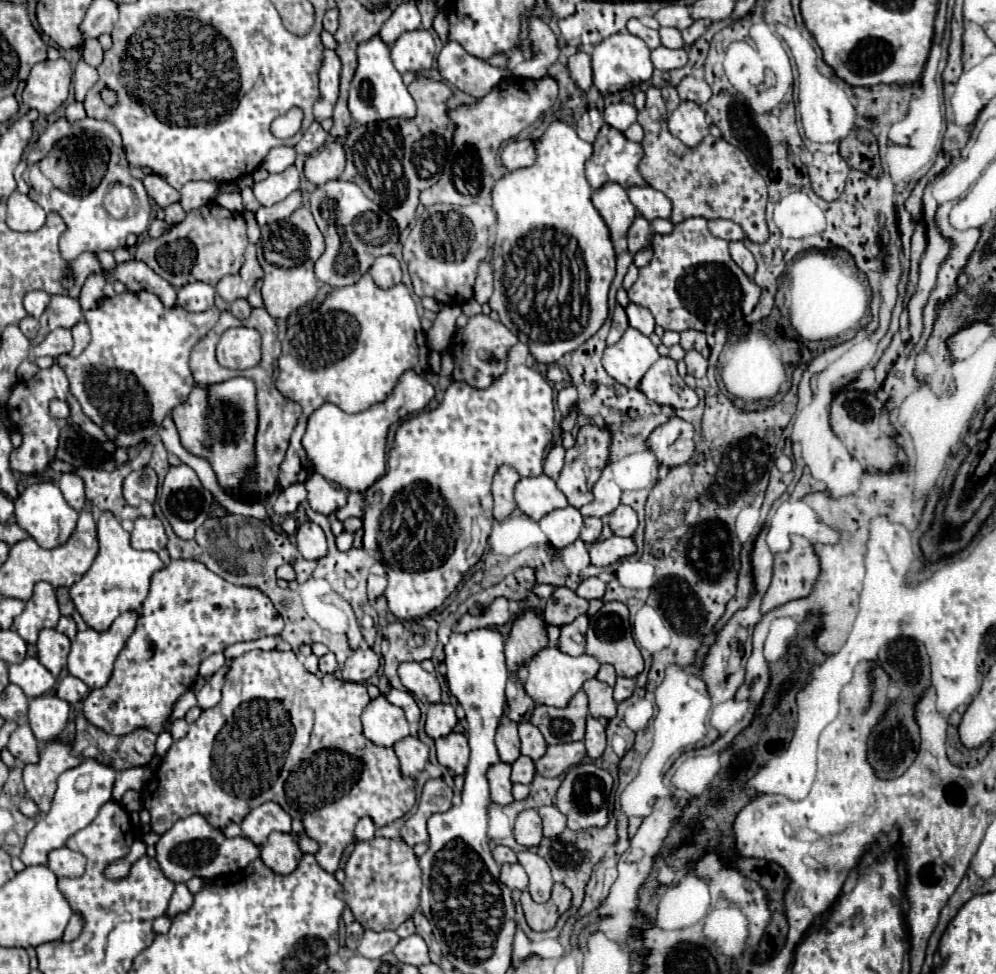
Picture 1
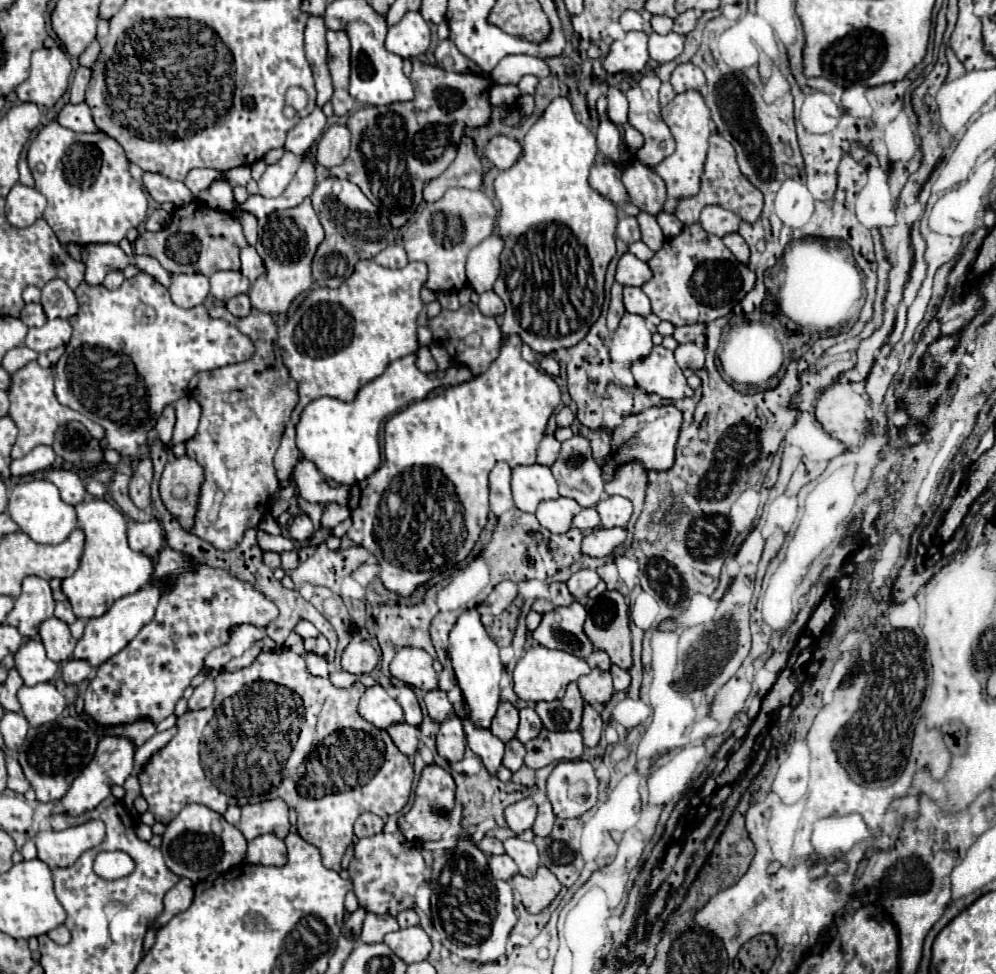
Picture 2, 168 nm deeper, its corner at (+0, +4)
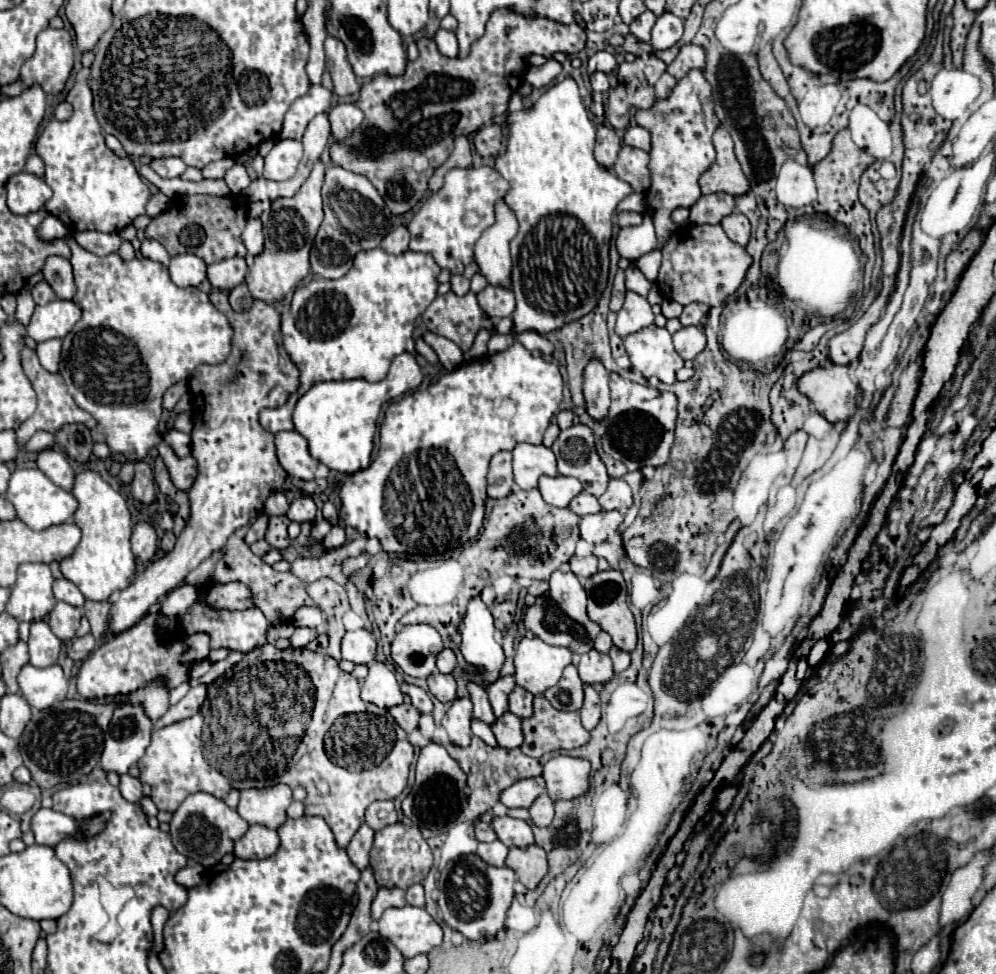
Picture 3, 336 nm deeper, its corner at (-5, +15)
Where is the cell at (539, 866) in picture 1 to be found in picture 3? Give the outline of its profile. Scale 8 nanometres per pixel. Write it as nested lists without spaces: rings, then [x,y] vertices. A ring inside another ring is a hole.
[[[495,816],[491,822],[493,832],[505,846],[519,846],[527,848],[533,844],[533,832],[531,826],[525,820],[511,818],[511,816]]]

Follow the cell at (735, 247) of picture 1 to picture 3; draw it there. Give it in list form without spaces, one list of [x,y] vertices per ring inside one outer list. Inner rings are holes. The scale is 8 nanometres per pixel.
[[[733,212],[733,214],[725,216],[725,218],[721,220],[721,226],[723,226],[725,234],[727,234],[733,242],[737,242],[737,244],[741,244],[741,246],[745,246],[745,244],[749,242],[749,232],[751,232],[751,228],[749,228],[749,220],[747,220],[743,214]]]

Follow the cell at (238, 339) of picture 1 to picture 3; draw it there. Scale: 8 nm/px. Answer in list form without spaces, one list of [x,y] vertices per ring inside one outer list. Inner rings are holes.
[[[71,236],[67,238],[67,244],[71,248],[71,264],[77,284],[73,302],[83,310],[83,316],[63,338],[59,374],[63,376],[75,404],[97,420],[97,426],[91,430],[91,438],[107,444],[111,452],[123,454],[131,462],[143,460],[149,450],[163,440],[159,420],[165,390],[187,378],[199,364],[219,364],[225,360],[225,356],[229,356],[233,330],[225,316],[213,308],[203,290],[195,286],[175,286],[163,264],[143,256],[123,260],[119,254],[109,254],[101,258],[83,250]],[[105,330],[115,332],[113,336],[121,342],[117,342],[117,346],[109,346],[103,338]]]

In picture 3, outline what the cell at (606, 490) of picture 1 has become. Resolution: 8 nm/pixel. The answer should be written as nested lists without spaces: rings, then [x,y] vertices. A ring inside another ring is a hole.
[[[591,358],[583,370],[583,396],[585,396],[585,410],[595,420],[605,418],[605,412],[609,410],[609,372],[605,366]]]

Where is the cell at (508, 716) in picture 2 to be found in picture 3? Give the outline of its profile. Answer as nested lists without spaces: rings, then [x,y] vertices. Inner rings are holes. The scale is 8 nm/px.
[[[499,676],[495,682],[485,686],[485,692],[489,696],[489,702],[491,702],[495,716],[501,716],[507,712],[507,696],[513,688],[515,688],[513,676]]]

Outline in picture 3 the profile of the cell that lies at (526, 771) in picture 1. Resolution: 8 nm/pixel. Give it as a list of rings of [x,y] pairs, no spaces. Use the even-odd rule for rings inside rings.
[[[505,712],[491,724],[491,730],[497,738],[497,744],[503,748],[519,748],[521,746],[521,720],[511,712]]]

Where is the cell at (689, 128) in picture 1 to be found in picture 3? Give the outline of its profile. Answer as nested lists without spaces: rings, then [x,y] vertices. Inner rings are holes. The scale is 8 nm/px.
[[[689,70],[673,88],[671,96],[657,100],[647,110],[635,112],[635,122],[649,130],[651,134],[651,152],[649,152],[649,172],[651,186],[645,192],[645,202],[653,214],[659,250],[667,244],[671,234],[677,230],[677,224],[671,220],[675,208],[689,208],[701,196],[699,176],[715,160],[715,148],[711,136],[717,128],[717,118],[713,112],[711,84],[705,80],[701,70]]]

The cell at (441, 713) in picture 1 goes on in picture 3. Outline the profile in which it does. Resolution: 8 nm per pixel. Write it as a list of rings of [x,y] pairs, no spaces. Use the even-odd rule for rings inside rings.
[[[433,672],[427,678],[429,684],[429,692],[439,700],[439,702],[453,702],[455,700],[455,692],[457,692],[457,684],[455,678],[451,674],[441,674],[441,672]]]

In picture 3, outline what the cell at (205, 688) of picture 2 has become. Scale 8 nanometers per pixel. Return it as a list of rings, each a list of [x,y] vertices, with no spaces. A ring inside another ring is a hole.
[[[205,684],[193,686],[183,700],[179,700],[175,706],[171,706],[169,712],[165,712],[165,716],[161,716],[155,722],[155,728],[163,728],[163,726],[169,726],[173,722],[179,722],[179,720],[185,720],[185,718],[191,718],[193,714],[197,714],[201,704],[203,704],[203,700],[205,700],[205,694],[207,694],[207,686]]]

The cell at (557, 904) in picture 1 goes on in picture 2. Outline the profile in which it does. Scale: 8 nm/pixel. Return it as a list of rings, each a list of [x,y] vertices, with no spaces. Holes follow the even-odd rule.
[[[540,867],[536,871],[534,879],[514,875],[512,885],[522,895],[522,903],[526,907],[526,911],[532,915],[546,909],[556,899],[556,895],[560,893],[560,887],[562,887],[560,881],[546,867]]]

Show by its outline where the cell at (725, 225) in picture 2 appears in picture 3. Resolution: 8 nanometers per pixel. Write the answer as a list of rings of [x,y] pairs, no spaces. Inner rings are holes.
[[[725,192],[703,194],[691,208],[685,224],[719,224],[725,216],[735,210],[733,196]]]

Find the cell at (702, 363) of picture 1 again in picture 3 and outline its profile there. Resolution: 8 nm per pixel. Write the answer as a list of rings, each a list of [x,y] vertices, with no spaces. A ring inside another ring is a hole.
[[[685,326],[673,334],[673,344],[683,360],[693,360],[705,348],[707,340],[705,340],[705,334],[701,328]]]

